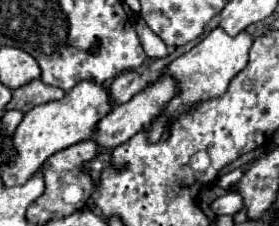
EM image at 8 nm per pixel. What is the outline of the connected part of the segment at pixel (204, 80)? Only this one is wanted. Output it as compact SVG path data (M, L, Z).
M223 28L211 30L191 52L179 56L167 66L167 74L177 78L179 82L179 94L163 108L163 112L149 124L149 140L159 142L167 136L167 122L177 118L181 112L185 112L189 106L201 100L209 100L215 96L221 96L227 92L229 82L247 66L249 62L249 50L253 44L253 36L249 32L239 32L237 36L229 36Z

